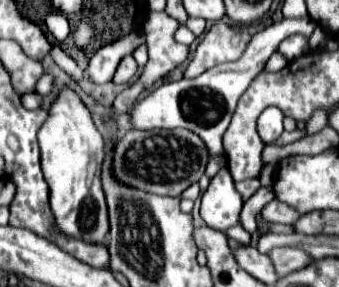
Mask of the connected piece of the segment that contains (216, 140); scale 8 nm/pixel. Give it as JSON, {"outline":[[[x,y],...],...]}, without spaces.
{"outline":[[[299,17],[299,19],[281,19],[263,31],[255,33],[247,51],[243,57],[235,63],[223,63],[207,69],[203,75],[195,79],[181,79],[181,81],[167,81],[155,91],[151,91],[145,99],[137,101],[133,109],[133,125],[135,129],[189,129],[195,135],[203,139],[203,143],[209,149],[209,157],[219,157],[223,153],[223,133],[227,131],[231,123],[231,115],[237,107],[239,97],[245,93],[253,77],[263,71],[267,59],[277,51],[279,43],[295,33],[305,33],[307,37],[313,33],[315,23],[311,17]]]}

